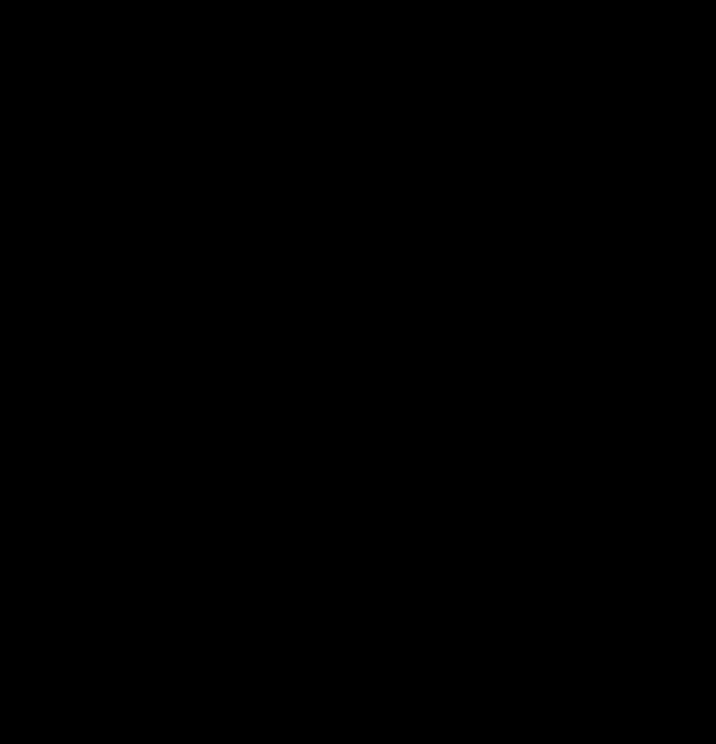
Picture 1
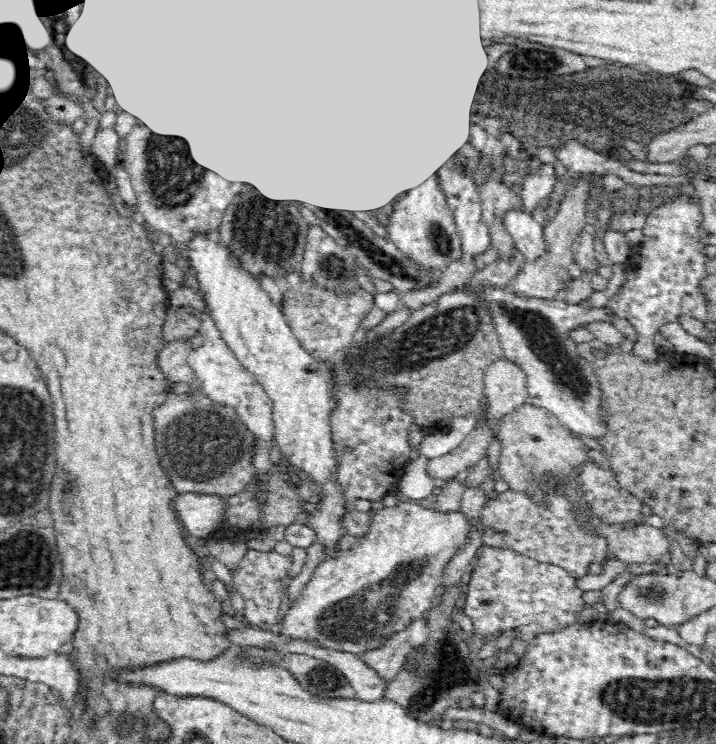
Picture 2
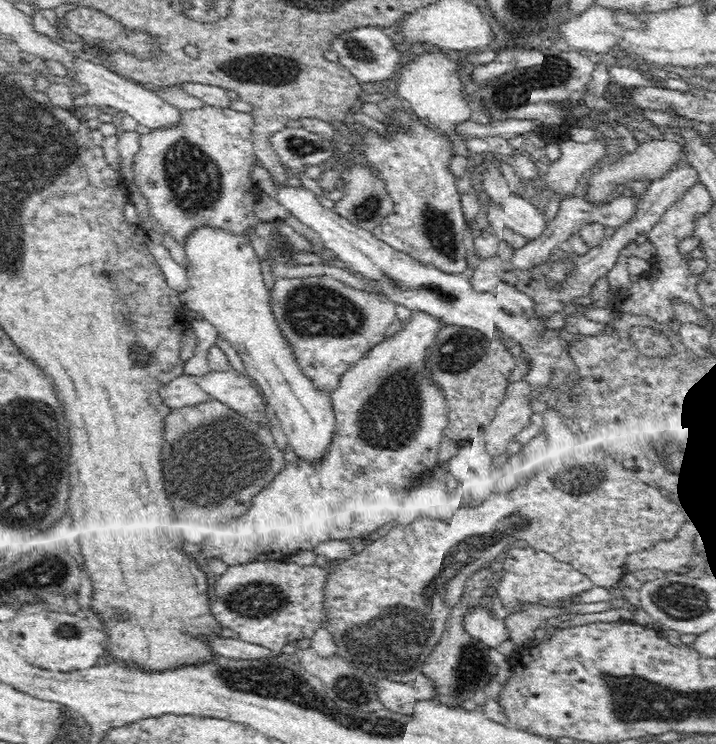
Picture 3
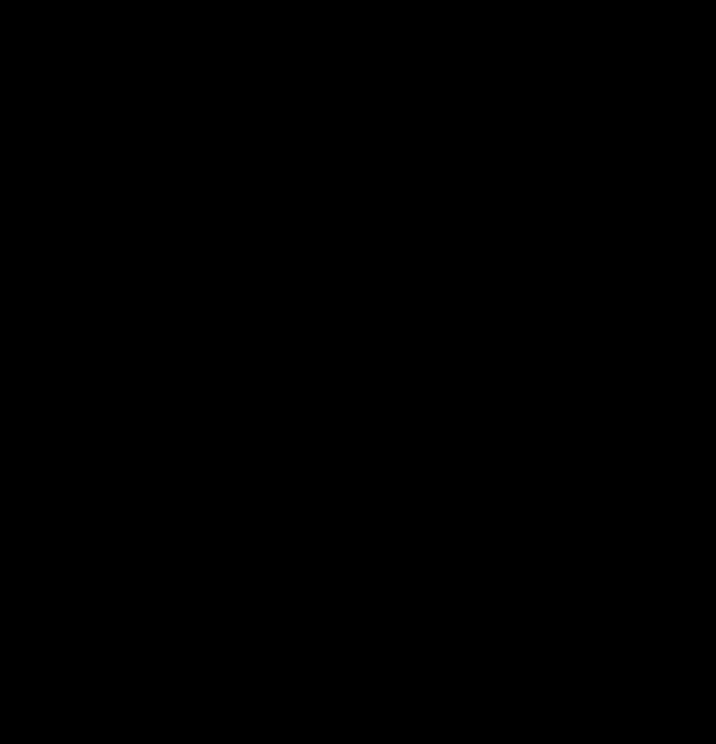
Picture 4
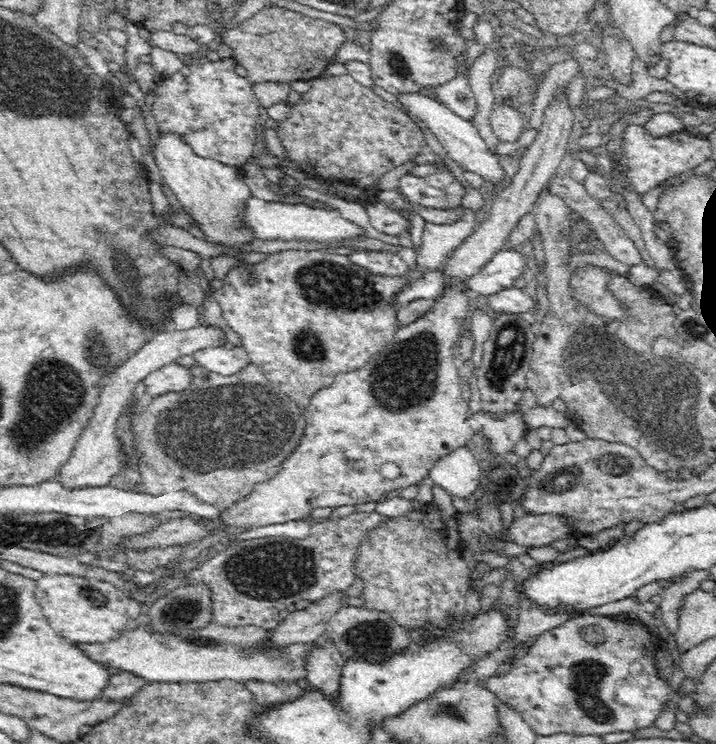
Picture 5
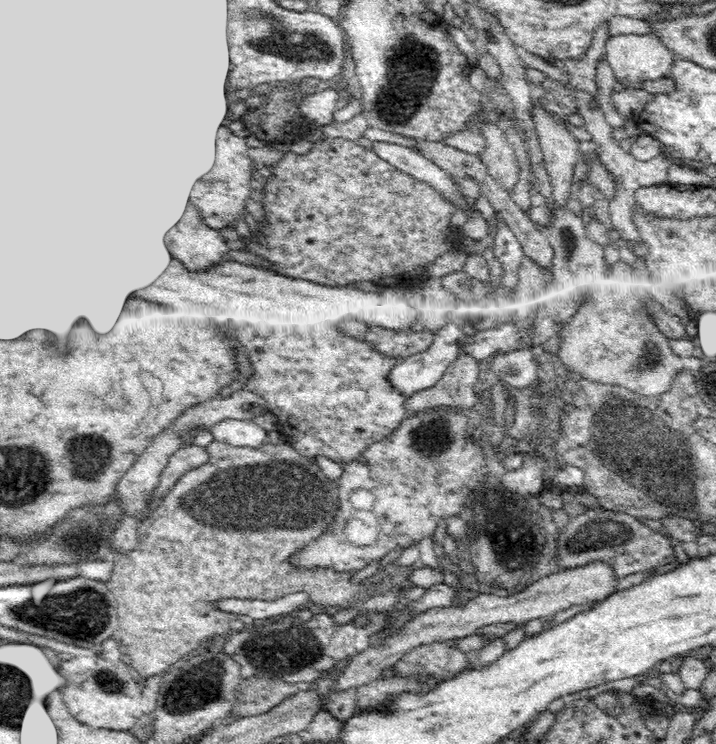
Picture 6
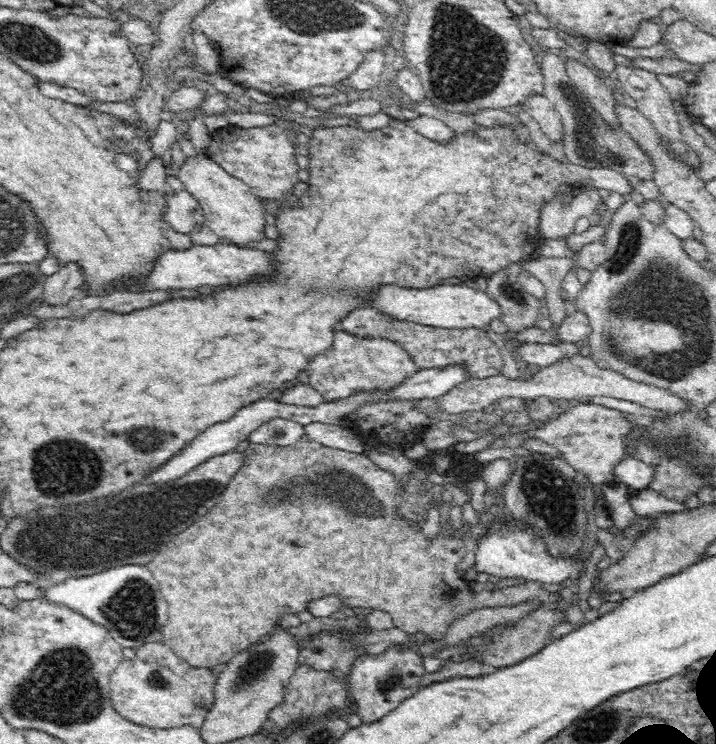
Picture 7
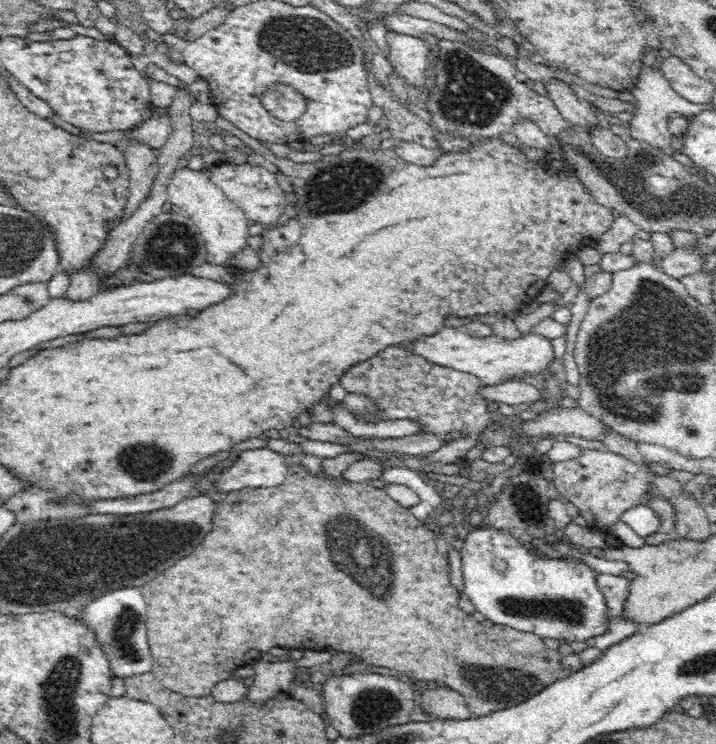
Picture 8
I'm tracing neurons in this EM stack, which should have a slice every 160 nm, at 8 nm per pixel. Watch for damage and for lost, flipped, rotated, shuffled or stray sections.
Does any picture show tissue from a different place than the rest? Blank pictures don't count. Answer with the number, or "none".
none

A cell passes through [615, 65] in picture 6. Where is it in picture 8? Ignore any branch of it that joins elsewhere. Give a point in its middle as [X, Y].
[679, 77]

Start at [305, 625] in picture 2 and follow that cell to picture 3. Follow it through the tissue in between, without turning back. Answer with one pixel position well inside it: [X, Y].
[585, 509]

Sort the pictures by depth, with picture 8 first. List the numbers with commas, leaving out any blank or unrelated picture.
8, 7, 6, 5, 3, 2

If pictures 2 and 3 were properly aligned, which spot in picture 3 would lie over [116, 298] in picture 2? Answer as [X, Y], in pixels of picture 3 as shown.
[109, 307]

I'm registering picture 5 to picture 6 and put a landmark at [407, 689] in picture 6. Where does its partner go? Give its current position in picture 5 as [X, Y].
[413, 628]

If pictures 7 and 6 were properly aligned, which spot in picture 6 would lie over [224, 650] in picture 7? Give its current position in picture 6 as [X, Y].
[195, 667]

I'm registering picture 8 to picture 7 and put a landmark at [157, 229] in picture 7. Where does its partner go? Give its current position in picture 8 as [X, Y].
[136, 247]

